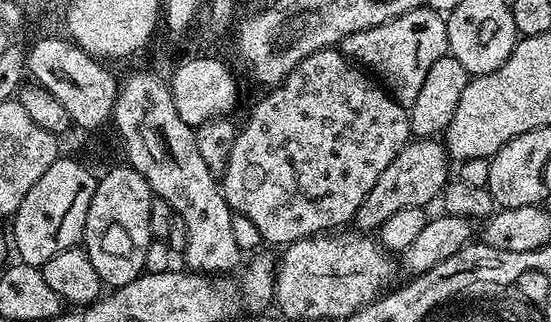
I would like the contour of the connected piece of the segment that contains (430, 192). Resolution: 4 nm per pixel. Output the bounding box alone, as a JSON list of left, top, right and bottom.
[354,139,450,231]

